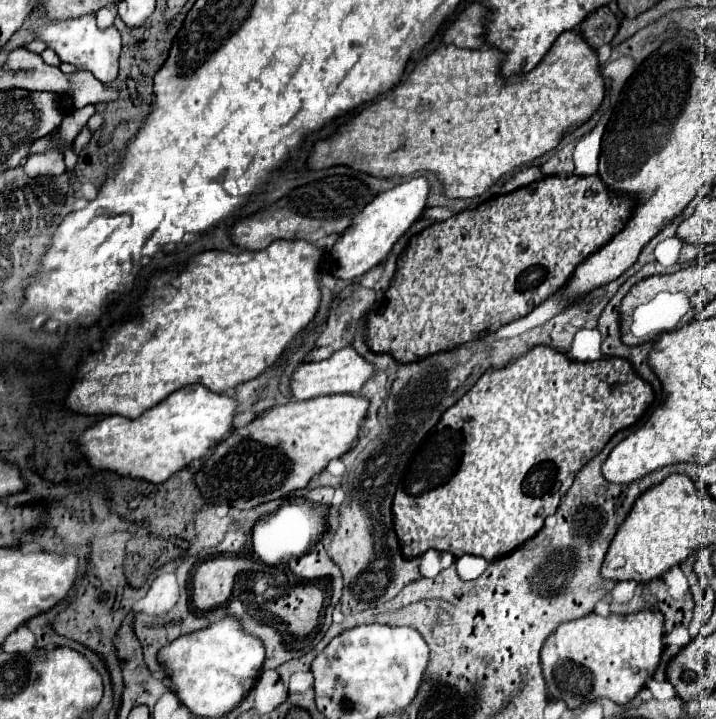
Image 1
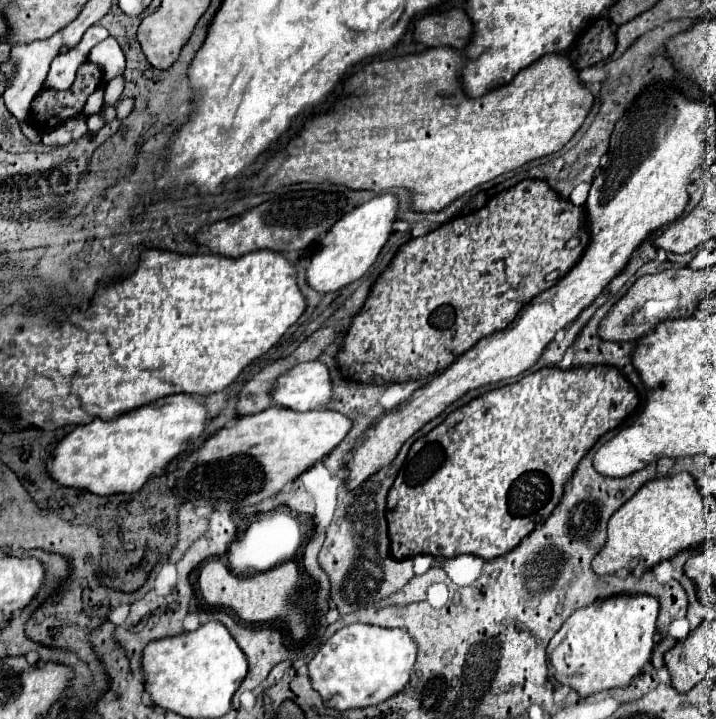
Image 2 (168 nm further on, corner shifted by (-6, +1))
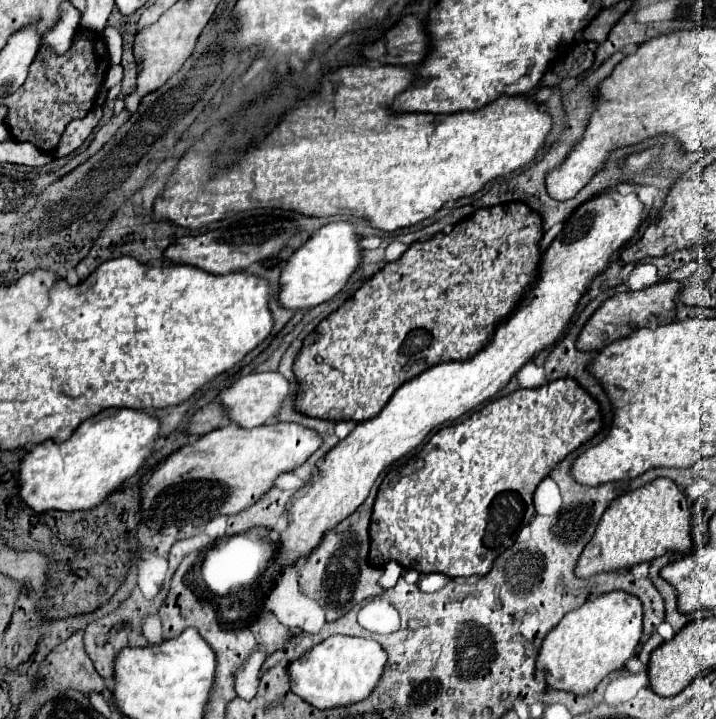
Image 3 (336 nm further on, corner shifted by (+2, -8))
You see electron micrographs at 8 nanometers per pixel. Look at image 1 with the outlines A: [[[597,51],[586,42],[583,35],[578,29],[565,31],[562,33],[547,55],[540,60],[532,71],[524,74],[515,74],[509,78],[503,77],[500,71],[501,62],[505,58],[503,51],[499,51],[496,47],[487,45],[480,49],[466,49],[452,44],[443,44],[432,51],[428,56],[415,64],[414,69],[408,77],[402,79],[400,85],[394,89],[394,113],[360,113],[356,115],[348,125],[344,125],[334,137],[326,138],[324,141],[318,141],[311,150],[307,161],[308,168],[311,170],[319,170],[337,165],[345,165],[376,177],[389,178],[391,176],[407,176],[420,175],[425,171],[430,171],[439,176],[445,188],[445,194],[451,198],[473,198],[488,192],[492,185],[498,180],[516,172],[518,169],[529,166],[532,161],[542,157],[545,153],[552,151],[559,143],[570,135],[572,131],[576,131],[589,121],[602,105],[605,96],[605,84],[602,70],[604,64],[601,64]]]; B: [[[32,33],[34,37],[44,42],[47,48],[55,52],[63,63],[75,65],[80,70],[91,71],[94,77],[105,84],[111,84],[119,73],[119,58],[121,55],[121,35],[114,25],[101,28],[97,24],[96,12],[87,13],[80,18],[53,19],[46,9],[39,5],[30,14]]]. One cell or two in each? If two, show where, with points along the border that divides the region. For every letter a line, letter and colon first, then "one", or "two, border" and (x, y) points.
A: one
B: one

